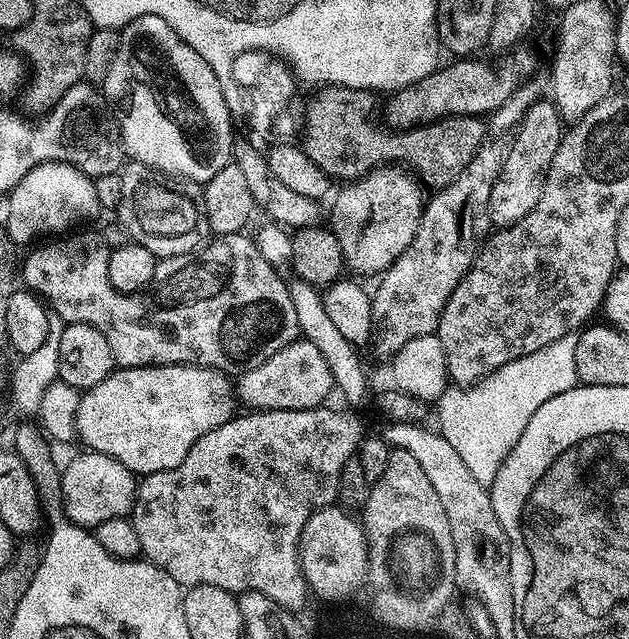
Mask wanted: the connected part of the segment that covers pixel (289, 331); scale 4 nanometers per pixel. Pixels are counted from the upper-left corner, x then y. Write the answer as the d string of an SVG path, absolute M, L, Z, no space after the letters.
M85 231L33 247L38 249L30 248L25 262L22 265L20 262L19 277L22 282L25 280L24 288L40 297L64 322L87 323L101 332L103 339L107 339L107 347L111 347L114 362L122 369L145 365L198 365L226 375L240 375L259 367L259 363L267 363L275 351L298 340L297 316L286 278L281 278L277 274L280 272L263 259L256 244L250 238L248 241L244 232L214 236L209 239L213 241L206 245L204 242L191 253L160 258L149 286L139 293L120 293L111 287L105 262L109 246L100 232L81 232Z

